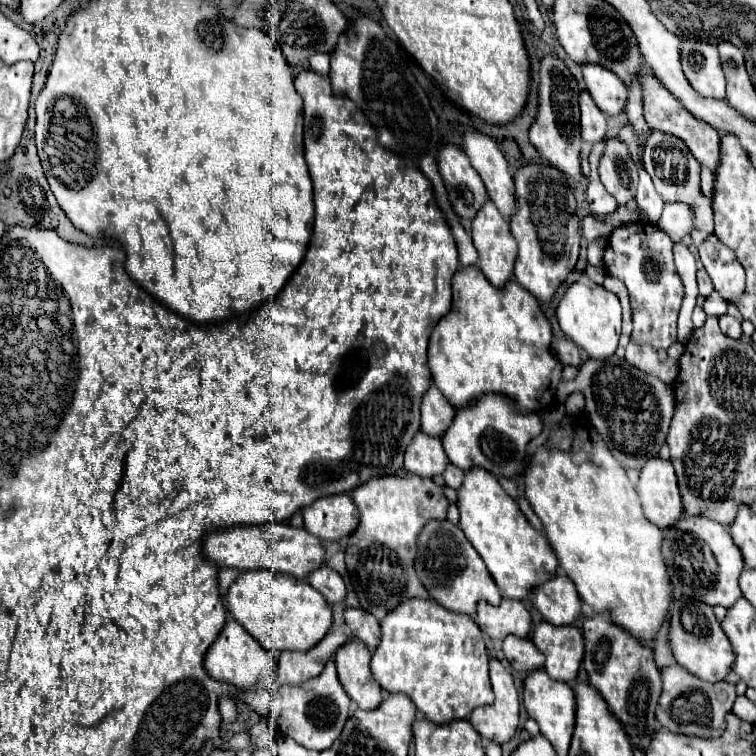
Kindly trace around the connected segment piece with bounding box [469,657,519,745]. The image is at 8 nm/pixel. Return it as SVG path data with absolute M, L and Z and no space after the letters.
M489 659L489 675L495 691L495 701L491 705L477 707L469 721L473 727L495 743L505 743L513 737L519 723L519 699L513 685L511 671L501 665L499 659Z

